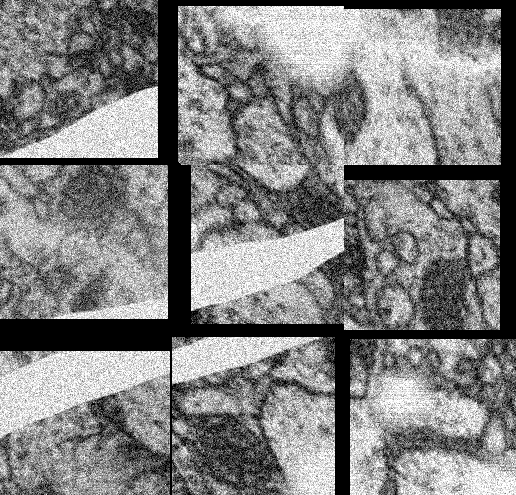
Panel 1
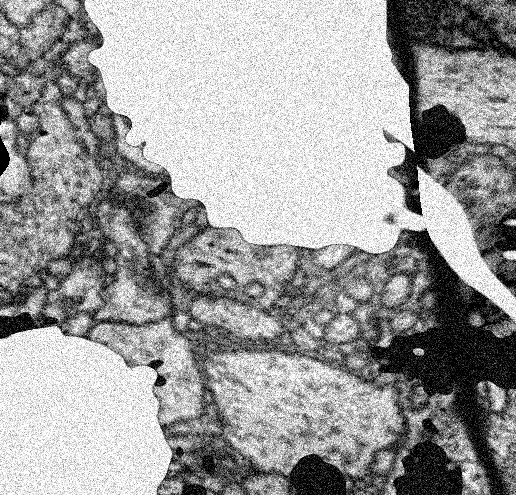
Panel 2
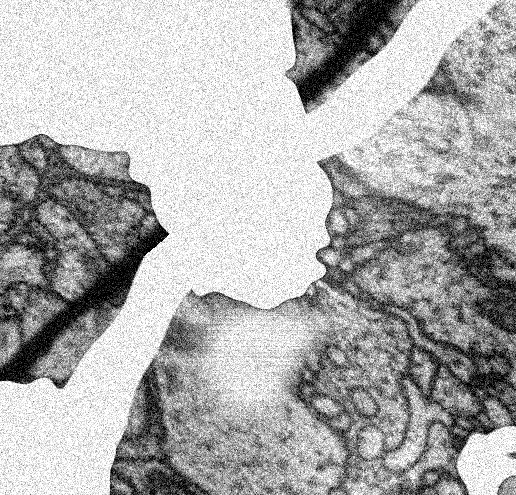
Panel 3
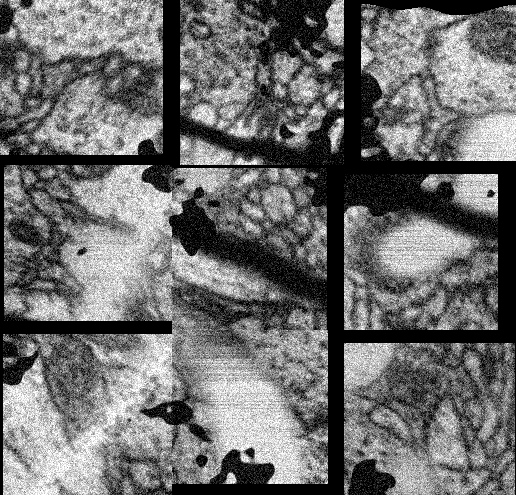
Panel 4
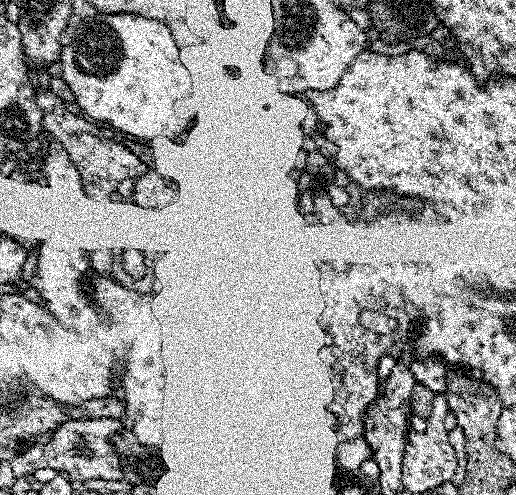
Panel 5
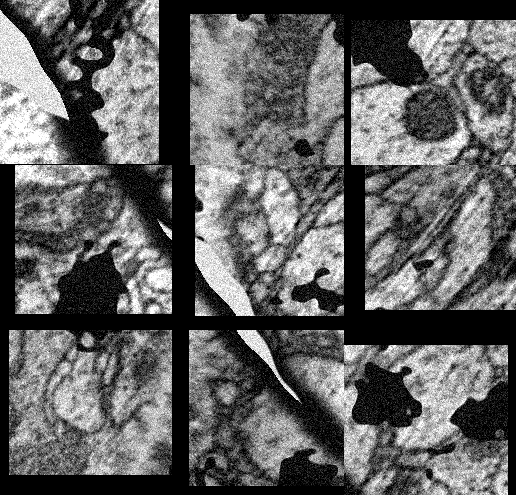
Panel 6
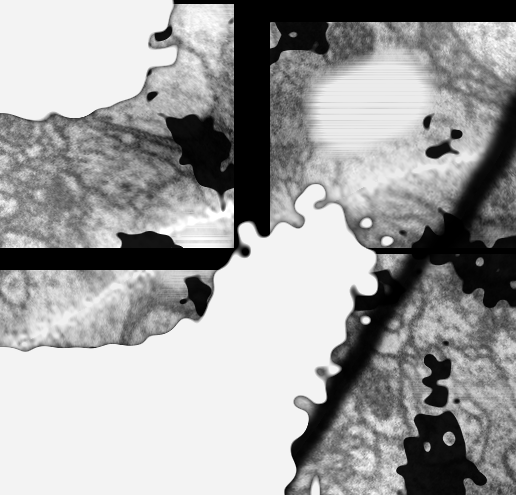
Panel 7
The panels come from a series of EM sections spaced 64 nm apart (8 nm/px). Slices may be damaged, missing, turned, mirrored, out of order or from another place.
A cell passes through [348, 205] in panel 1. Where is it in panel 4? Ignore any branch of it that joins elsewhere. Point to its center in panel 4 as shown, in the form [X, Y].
[293, 179]

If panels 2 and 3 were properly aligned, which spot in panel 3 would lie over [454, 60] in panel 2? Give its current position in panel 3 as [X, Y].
[414, 105]

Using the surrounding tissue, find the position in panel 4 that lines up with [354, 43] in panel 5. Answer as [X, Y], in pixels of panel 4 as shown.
[180, 390]

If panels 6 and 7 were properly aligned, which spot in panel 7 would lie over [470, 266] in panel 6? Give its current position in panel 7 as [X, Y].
[65, 236]

